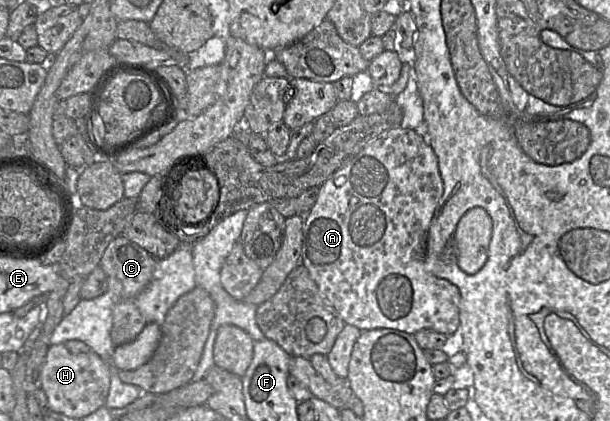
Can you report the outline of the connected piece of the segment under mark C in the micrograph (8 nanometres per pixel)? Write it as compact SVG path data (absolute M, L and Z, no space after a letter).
M123 235L113 239L103 253L99 267L107 277L107 292L113 300L110 336L115 347L132 342L146 325L134 299L151 281L156 263L148 251Z

